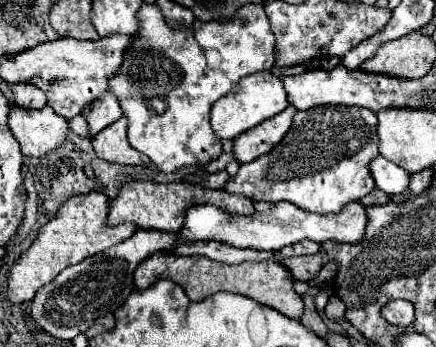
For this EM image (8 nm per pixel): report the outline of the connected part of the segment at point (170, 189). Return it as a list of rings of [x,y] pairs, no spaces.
[[[127,181],[121,187],[121,193],[109,205],[107,225],[121,225],[121,223],[135,223],[137,227],[145,229],[161,229],[161,231],[179,231],[185,221],[185,211],[195,203],[209,203],[229,213],[243,213],[253,215],[253,201],[241,195],[227,193],[223,189],[207,189],[201,185],[193,185],[187,181],[181,183],[151,183],[151,181]]]

